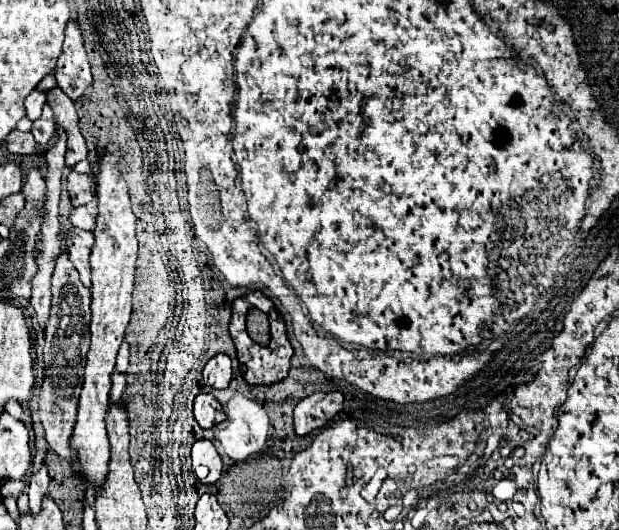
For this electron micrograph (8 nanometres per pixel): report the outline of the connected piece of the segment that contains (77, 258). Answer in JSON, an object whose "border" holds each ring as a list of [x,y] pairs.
{"border":[[[69,227],[63,231],[67,237],[67,253],[69,259],[73,263],[73,267],[79,271],[81,283],[85,287],[91,285],[91,269],[89,269],[89,253],[93,247],[93,233],[91,231],[83,231],[77,227]]]}

